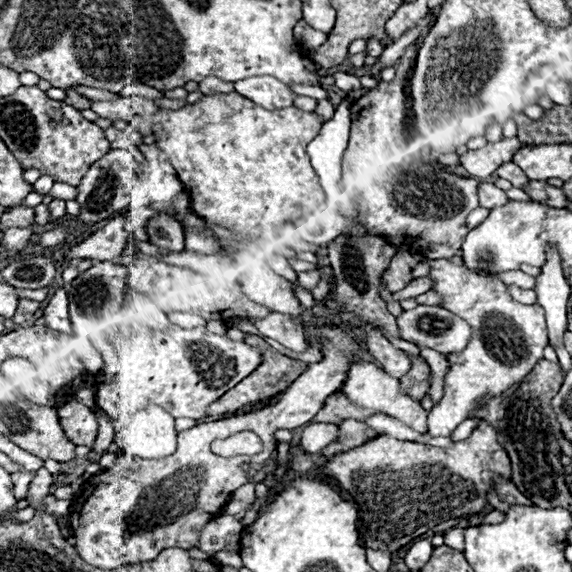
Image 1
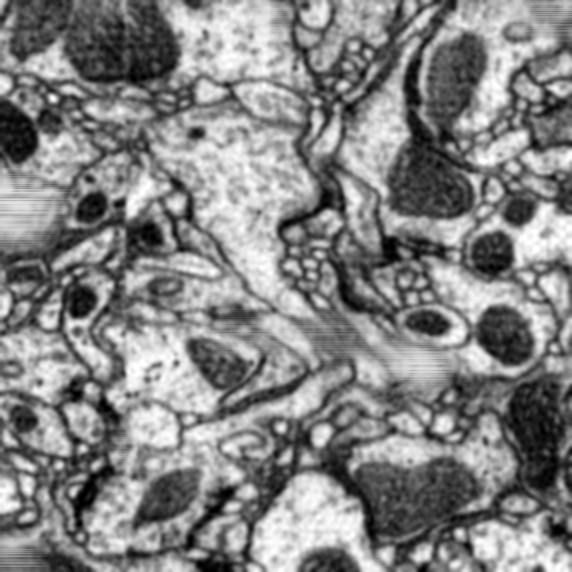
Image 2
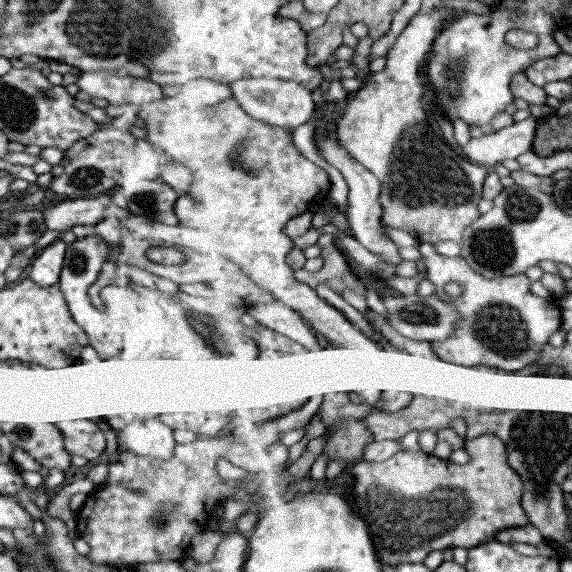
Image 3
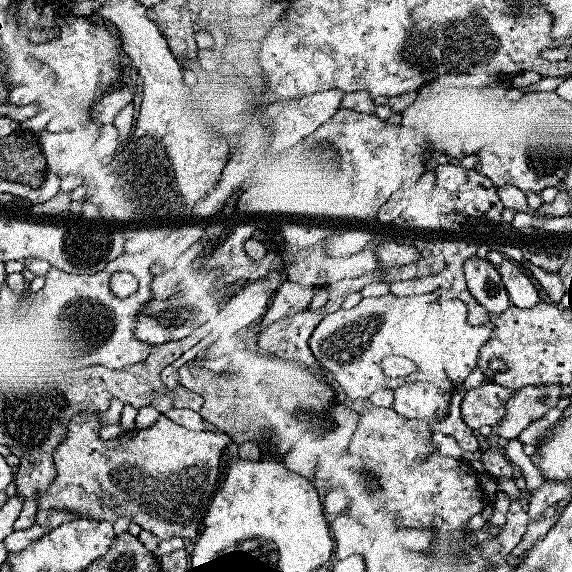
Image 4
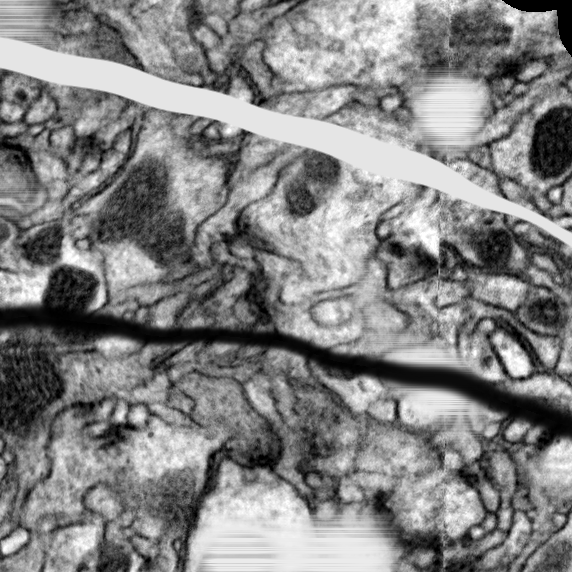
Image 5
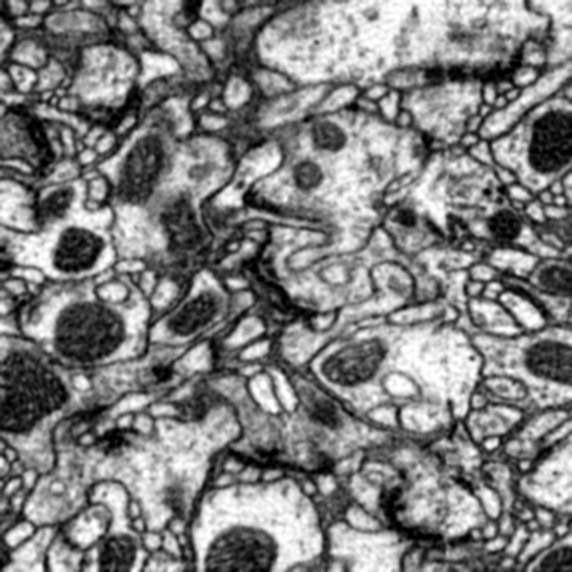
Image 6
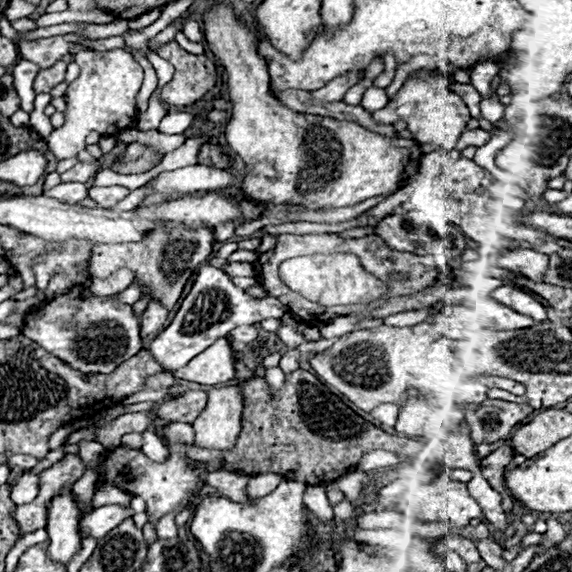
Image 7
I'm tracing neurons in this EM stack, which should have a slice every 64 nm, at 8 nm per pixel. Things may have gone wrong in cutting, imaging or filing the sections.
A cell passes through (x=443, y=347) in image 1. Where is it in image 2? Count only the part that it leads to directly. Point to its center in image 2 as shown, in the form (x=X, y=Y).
(x=431, y=325)

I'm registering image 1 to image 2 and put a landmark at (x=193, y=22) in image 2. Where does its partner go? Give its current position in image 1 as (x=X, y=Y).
(x=199, y=19)

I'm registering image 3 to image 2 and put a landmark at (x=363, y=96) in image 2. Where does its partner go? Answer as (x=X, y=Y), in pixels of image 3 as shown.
(x=365, y=83)

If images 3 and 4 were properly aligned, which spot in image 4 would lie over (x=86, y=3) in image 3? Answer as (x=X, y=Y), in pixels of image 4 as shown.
(x=478, y=22)

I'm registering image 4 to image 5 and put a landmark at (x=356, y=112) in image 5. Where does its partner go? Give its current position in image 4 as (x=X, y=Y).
(x=347, y=121)

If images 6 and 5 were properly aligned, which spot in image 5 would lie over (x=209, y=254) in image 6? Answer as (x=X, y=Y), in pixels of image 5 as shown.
(x=201, y=284)

